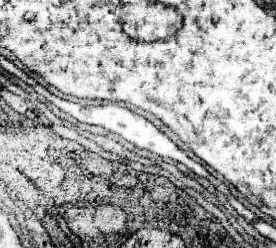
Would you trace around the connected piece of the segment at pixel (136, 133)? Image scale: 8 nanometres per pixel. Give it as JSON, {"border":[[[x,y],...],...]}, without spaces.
{"border":[[[103,104],[103,106],[77,106],[75,108],[75,114],[73,114],[77,120],[81,120],[81,122],[85,122],[85,124],[97,124],[97,126],[101,126],[101,128],[105,128],[107,132],[111,132],[111,134],[115,134],[115,136],[119,136],[119,138],[123,138],[123,140],[127,140],[127,142],[131,142],[135,148],[141,148],[141,150],[147,150],[147,152],[153,152],[153,154],[157,154],[157,156],[163,156],[163,158],[173,158],[173,160],[177,160],[177,162],[181,162],[183,166],[187,166],[193,174],[197,174],[197,176],[201,176],[201,178],[207,178],[219,192],[223,192],[223,194],[231,194],[229,192],[229,188],[223,184],[223,182],[219,182],[215,176],[211,176],[211,172],[201,164],[201,162],[197,162],[197,160],[191,160],[181,148],[177,148],[177,144],[173,144],[163,132],[159,132],[149,120],[145,120],[143,116],[139,116],[139,114],[135,114],[135,112],[131,112],[131,110],[127,110],[125,106],[119,106],[119,104]]]}

